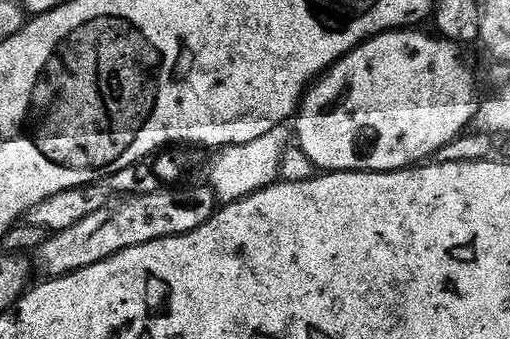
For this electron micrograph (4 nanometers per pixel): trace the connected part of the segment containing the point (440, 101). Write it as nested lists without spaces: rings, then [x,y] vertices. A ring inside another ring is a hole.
[[[405,28],[403,30],[387,30],[384,34],[375,34],[367,38],[360,46],[355,46],[339,62],[335,62],[329,70],[325,70],[311,86],[308,87],[300,109],[294,115],[294,138],[300,150],[310,156],[310,160],[320,172],[335,172],[338,170],[369,170],[371,174],[385,174],[391,170],[406,170],[427,163],[447,143],[462,136],[475,121],[479,110],[479,99],[476,98],[476,84],[470,69],[460,59],[461,50],[455,43],[431,33],[423,34],[420,28]]]

